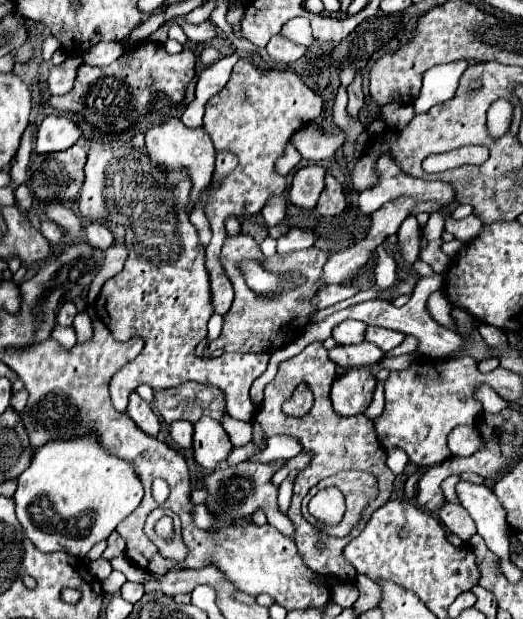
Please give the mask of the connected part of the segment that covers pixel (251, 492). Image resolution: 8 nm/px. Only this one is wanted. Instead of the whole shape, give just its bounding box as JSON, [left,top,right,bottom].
[205,460,293,530]

